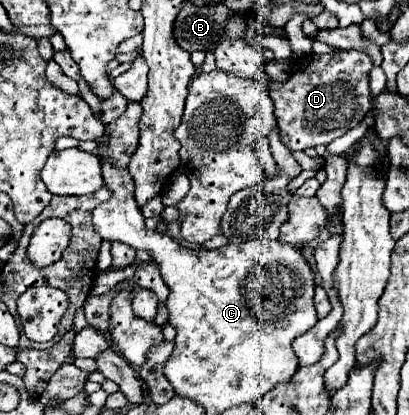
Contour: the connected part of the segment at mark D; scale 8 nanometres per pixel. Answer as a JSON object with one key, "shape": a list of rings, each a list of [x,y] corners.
{"shape":[[[335,51],[333,57],[325,63],[325,67],[319,67],[313,71],[313,65],[309,59],[301,61],[301,71],[295,71],[289,75],[285,81],[269,81],[269,97],[273,99],[275,105],[275,117],[279,125],[279,135],[281,141],[285,143],[287,149],[291,151],[303,151],[307,147],[315,147],[321,143],[321,133],[335,133],[345,135],[351,127],[357,127],[361,119],[371,111],[373,99],[369,91],[369,71],[373,69],[373,61],[367,53],[363,51]]]}

